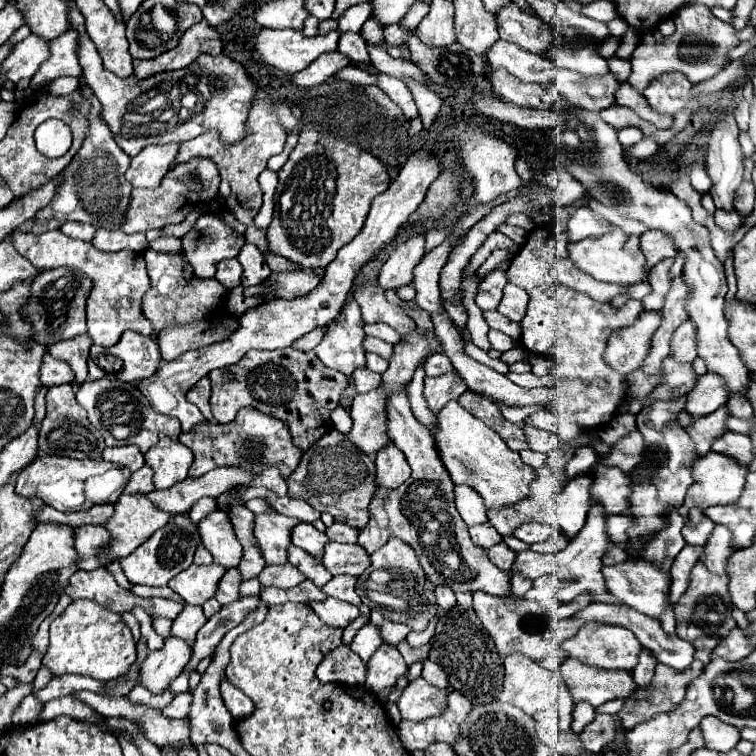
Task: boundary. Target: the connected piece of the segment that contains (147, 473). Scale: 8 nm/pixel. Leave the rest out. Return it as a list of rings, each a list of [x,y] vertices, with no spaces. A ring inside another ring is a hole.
[[[145,465],[139,471],[131,473],[129,483],[123,493],[151,493],[153,489],[155,489],[153,487],[153,469],[149,465]]]

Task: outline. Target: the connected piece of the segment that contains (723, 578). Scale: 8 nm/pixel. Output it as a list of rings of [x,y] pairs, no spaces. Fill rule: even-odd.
[[[697,561],[691,571],[689,589],[673,605],[675,619],[677,619],[677,635],[681,639],[689,641],[691,645],[695,645],[695,657],[701,659],[703,663],[707,663],[711,659],[709,649],[713,649],[715,643],[735,627],[735,621],[731,617],[731,611],[735,609],[735,605],[729,597],[727,585],[729,585],[729,577],[725,573],[723,575],[709,573],[709,569],[705,569],[705,565],[701,565],[701,561]]]

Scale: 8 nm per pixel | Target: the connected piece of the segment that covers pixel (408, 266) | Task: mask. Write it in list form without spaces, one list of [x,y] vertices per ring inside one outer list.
[[[413,233],[405,243],[399,243],[379,273],[379,283],[383,289],[395,289],[411,283],[413,267],[421,261],[425,253],[425,233]]]

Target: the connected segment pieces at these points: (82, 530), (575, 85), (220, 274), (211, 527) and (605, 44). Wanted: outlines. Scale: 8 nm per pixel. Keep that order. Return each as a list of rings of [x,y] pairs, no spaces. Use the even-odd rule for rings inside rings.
[[[83,525],[75,529],[75,549],[79,553],[79,569],[89,571],[103,565],[101,551],[109,547],[111,533],[101,525]]]
[[[561,71],[555,85],[561,99],[579,109],[601,111],[615,103],[613,93],[617,89],[617,79],[611,73],[603,77],[585,77],[573,71]]]
[[[227,259],[227,261],[219,261],[217,263],[217,273],[215,273],[215,279],[227,289],[235,289],[239,287],[239,279],[243,275],[243,267],[237,259]]]
[[[213,511],[199,523],[203,545],[211,551],[213,561],[223,567],[237,567],[241,561],[241,545],[237,543],[227,511]]]
[[[607,37],[605,41],[601,41],[601,45],[597,47],[599,55],[601,55],[601,57],[605,57],[605,59],[611,59],[611,57],[613,57],[613,53],[615,53],[615,49],[617,49],[617,41],[615,41],[615,39],[611,39],[611,37]]]

